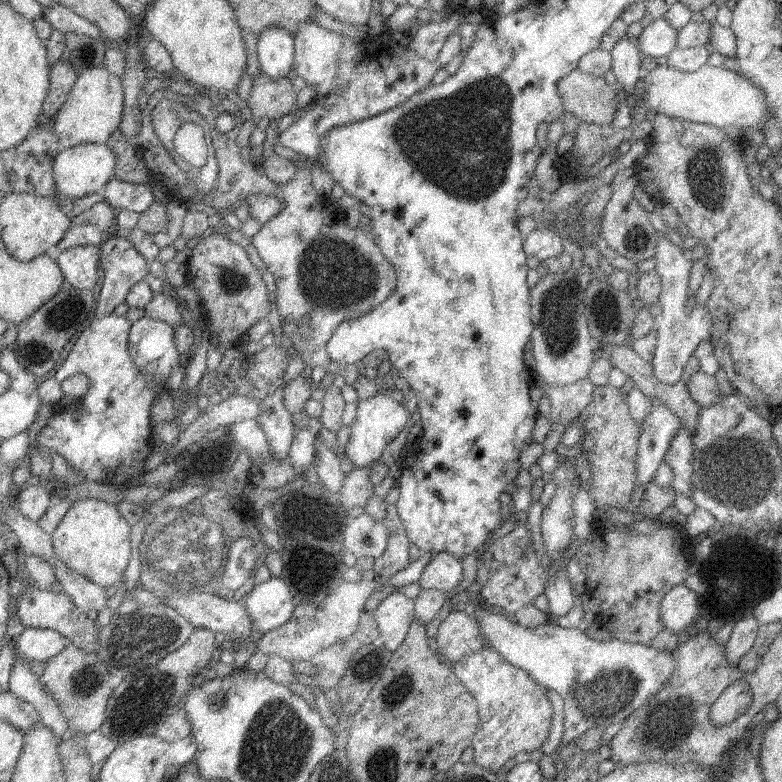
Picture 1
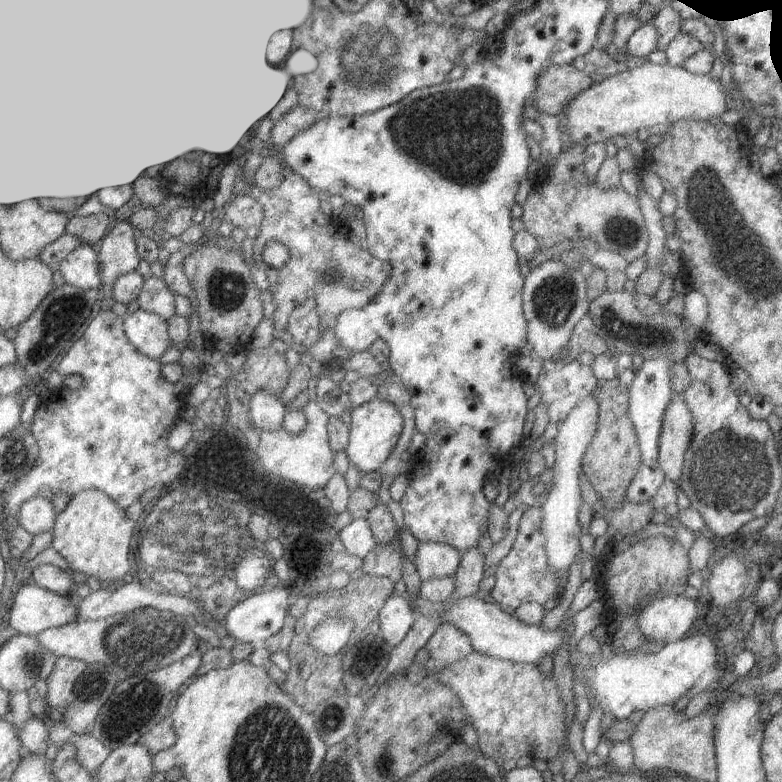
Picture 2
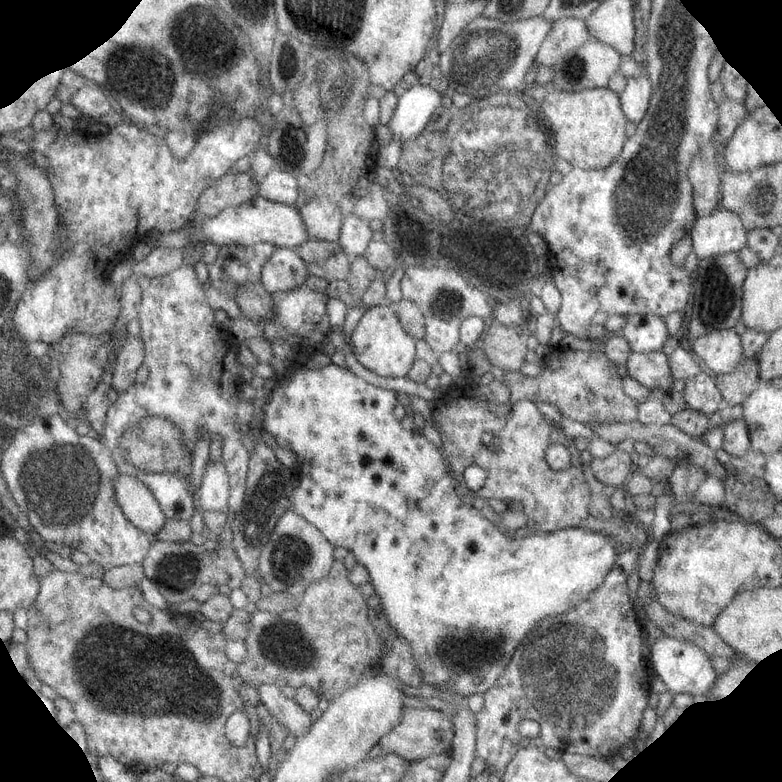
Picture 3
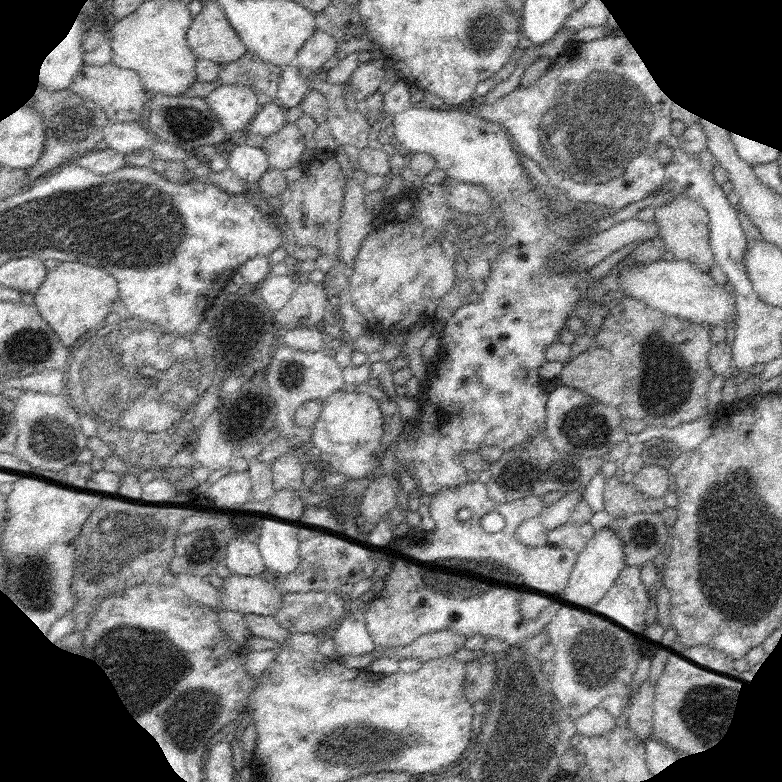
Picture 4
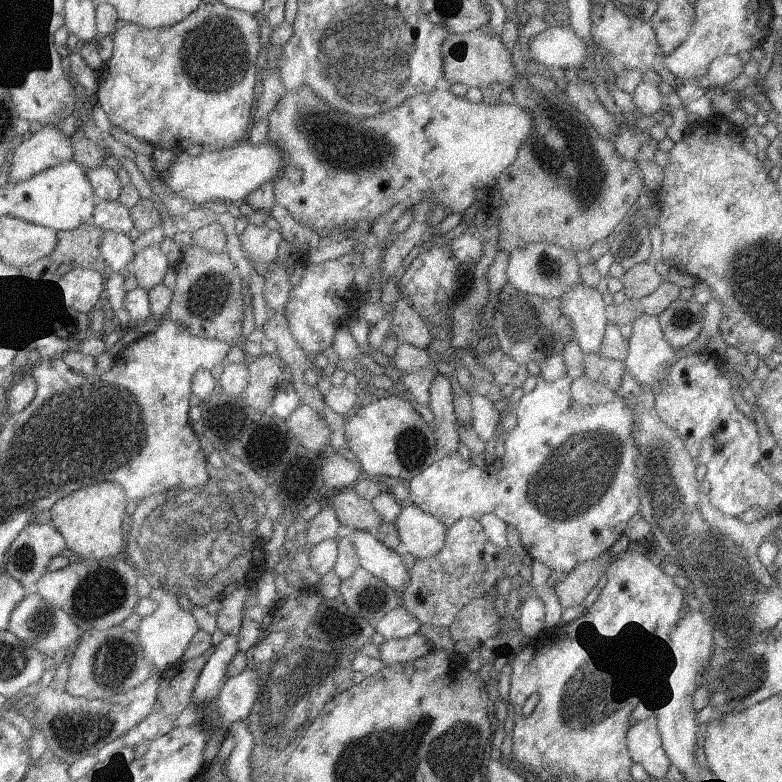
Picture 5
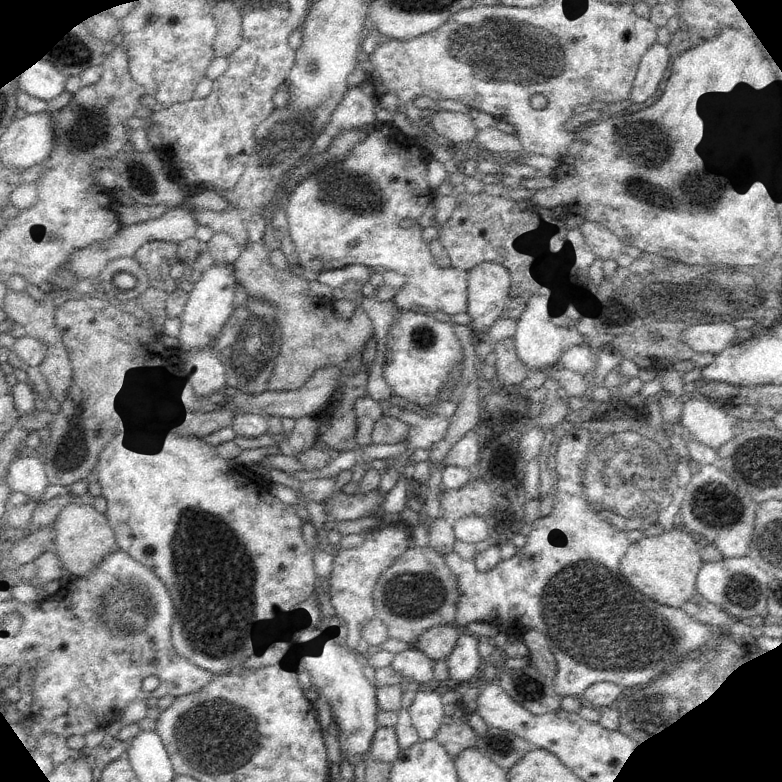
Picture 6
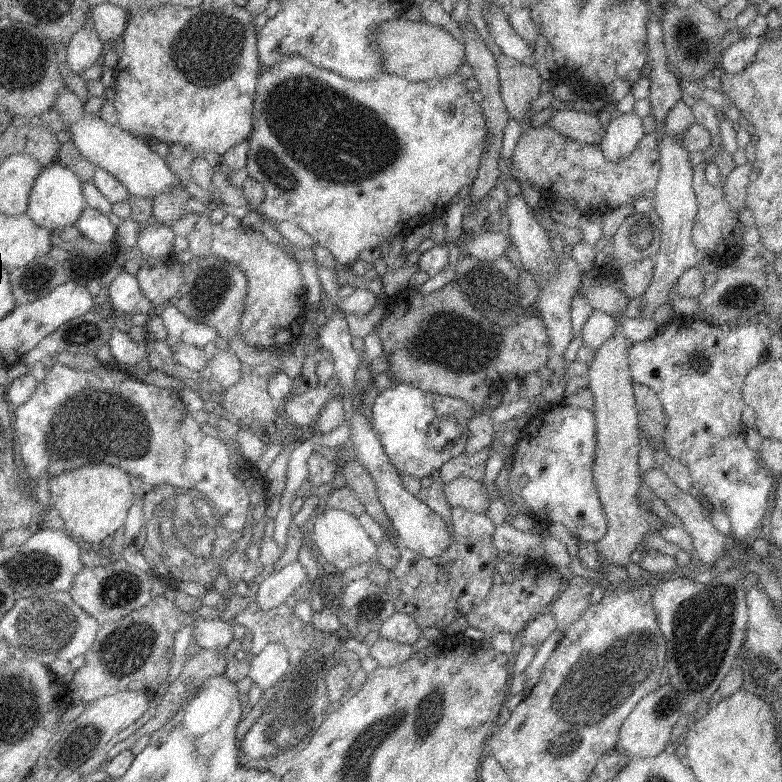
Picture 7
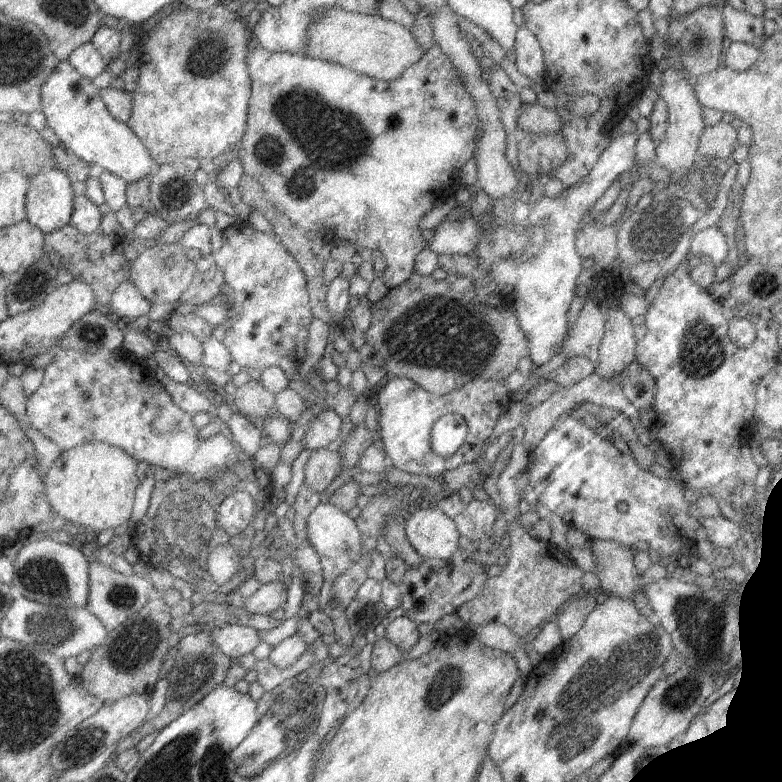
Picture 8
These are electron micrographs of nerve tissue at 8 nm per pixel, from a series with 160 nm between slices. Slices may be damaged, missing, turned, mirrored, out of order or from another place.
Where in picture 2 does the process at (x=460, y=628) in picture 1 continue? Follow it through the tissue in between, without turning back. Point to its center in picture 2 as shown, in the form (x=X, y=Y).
(x=447, y=644)

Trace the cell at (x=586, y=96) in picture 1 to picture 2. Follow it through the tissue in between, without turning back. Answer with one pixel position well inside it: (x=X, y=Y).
(x=558, y=85)

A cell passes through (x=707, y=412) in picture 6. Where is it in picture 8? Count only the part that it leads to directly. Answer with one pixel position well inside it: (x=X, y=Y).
(x=236, y=640)

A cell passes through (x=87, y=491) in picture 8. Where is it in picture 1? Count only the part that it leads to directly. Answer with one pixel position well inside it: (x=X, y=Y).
(x=94, y=539)

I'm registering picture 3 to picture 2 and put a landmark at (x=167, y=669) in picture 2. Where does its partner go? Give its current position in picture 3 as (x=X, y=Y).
(x=457, y=40)

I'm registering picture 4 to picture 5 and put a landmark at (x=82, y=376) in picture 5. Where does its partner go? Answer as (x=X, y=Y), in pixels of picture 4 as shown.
(x=168, y=179)

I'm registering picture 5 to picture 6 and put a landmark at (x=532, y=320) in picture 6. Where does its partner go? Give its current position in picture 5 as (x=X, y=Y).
(x=368, y=547)

